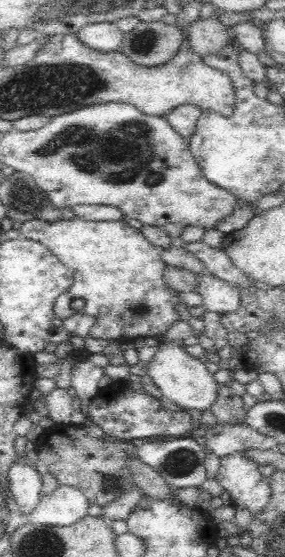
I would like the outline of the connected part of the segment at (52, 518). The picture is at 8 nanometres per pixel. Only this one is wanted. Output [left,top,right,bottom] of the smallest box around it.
[25,485,88,527]

